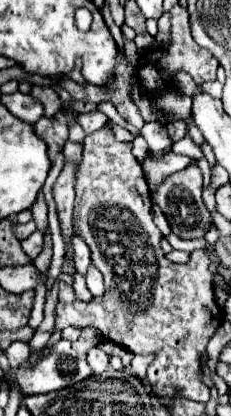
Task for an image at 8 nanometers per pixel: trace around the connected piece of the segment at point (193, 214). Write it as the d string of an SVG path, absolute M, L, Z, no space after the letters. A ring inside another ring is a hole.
M191 164L189 168L165 178L161 188L153 194L153 202L163 210L163 214L169 220L171 230L179 238L203 238L213 226L213 218L211 218L211 212L203 204L201 190L203 190L203 174L195 164Z

